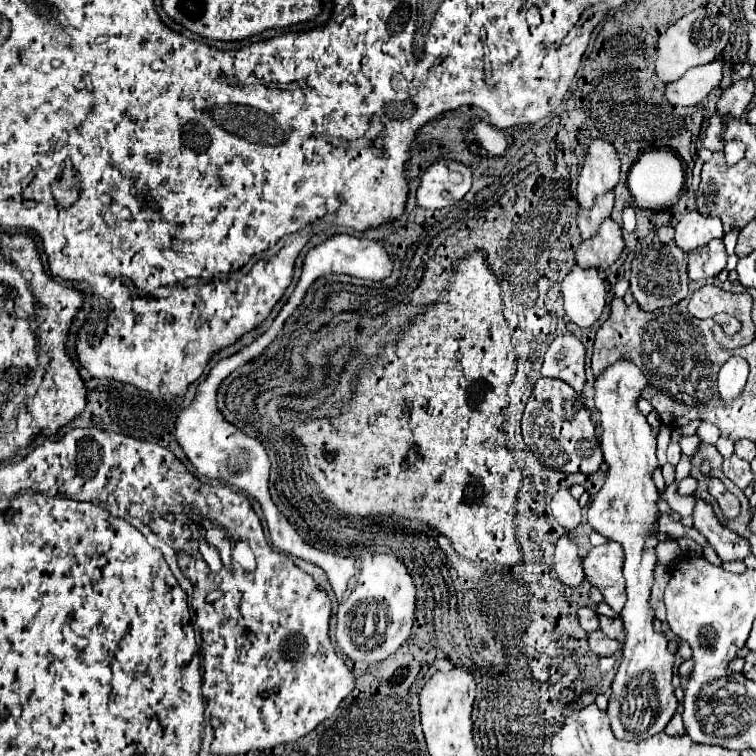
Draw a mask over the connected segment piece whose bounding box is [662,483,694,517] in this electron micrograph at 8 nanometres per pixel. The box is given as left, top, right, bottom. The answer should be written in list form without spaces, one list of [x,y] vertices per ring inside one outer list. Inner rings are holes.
[[[676,483],[668,485],[666,491],[662,493],[662,499],[676,511],[680,517],[688,517],[694,513],[694,499],[692,497],[682,497],[676,493]]]

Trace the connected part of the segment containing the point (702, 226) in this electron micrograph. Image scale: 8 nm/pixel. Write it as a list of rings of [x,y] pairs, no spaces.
[[[698,211],[686,213],[680,223],[676,225],[674,243],[684,251],[690,253],[698,247],[704,247],[712,239],[722,239],[722,223],[716,217],[702,217]]]

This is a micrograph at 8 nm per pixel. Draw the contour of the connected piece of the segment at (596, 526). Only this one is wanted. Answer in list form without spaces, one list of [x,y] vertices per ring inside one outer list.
[[[618,361],[608,367],[596,379],[596,409],[600,411],[602,427],[602,453],[610,465],[606,483],[594,495],[588,505],[588,523],[594,531],[610,541],[616,541],[624,549],[624,579],[628,601],[620,613],[624,621],[626,641],[624,655],[618,673],[612,683],[612,695],[608,703],[608,715],[612,731],[620,739],[648,739],[664,731],[666,723],[676,713],[678,701],[672,687],[674,655],[668,651],[668,639],[662,631],[654,629],[654,609],[650,605],[650,591],[654,585],[654,567],[658,563],[658,489],[652,481],[656,463],[656,435],[650,429],[646,417],[636,409],[646,377],[634,363]]]

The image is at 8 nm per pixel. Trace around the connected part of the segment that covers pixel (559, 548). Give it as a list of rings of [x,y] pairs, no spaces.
[[[562,535],[558,539],[554,553],[554,567],[560,581],[570,587],[578,587],[584,579],[582,559],[578,557],[578,545],[572,539],[568,539],[568,535]]]

